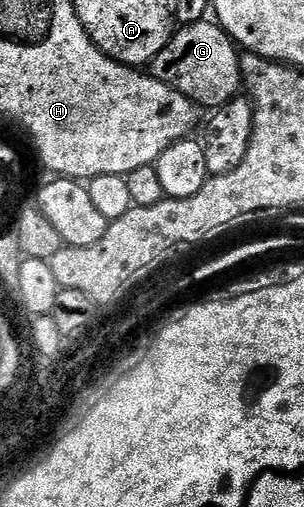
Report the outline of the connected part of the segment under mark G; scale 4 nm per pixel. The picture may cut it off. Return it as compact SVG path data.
M207 18L195 24L182 25L172 35L165 50L151 61L149 72L156 80L165 82L165 86L189 98L192 104L204 104L207 110L214 110L235 99L240 95L243 84L240 49L227 31Z

